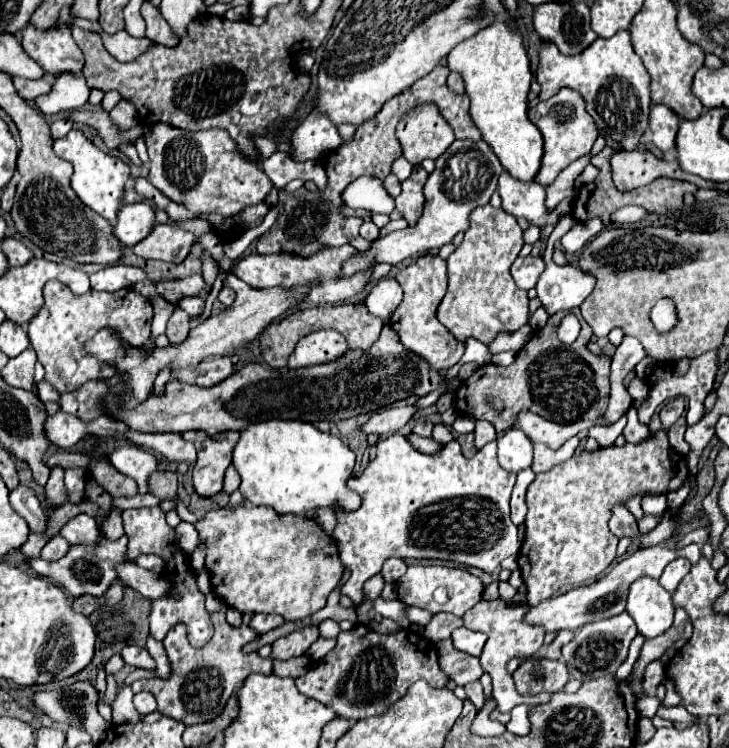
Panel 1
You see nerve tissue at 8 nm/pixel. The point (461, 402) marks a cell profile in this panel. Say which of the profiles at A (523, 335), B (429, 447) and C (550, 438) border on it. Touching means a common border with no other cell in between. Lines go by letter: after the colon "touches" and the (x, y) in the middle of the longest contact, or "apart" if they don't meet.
A: touches (527, 342)
B: apart
C: touches (551, 420)

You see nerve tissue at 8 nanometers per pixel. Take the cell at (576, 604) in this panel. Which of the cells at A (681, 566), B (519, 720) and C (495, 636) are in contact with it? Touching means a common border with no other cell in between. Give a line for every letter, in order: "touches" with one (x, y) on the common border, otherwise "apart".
A: touches (675, 559)
B: apart
C: touches (533, 623)

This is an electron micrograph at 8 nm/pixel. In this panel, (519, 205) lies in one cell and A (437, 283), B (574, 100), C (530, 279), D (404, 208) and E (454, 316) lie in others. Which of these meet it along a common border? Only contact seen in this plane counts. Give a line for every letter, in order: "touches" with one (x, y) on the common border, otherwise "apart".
A: apart
B: touches (540, 184)
C: apart
D: apart
E: touches (509, 213)

